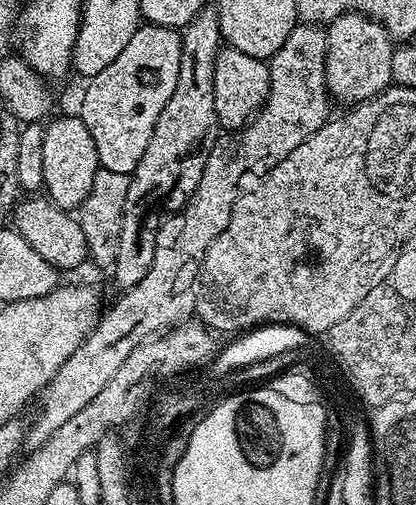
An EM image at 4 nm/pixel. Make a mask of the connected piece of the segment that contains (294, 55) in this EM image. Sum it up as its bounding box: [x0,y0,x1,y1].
[26,24,330,447]

